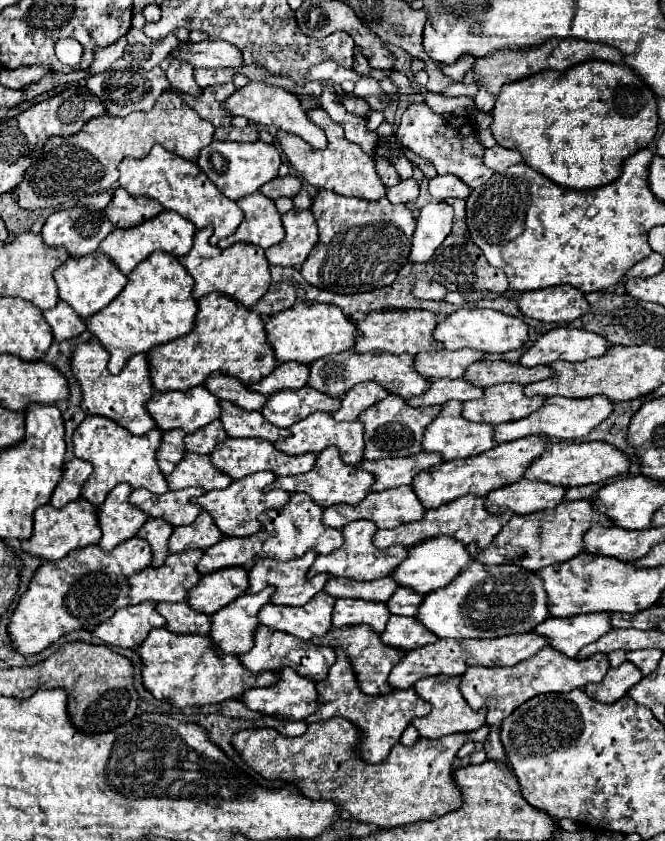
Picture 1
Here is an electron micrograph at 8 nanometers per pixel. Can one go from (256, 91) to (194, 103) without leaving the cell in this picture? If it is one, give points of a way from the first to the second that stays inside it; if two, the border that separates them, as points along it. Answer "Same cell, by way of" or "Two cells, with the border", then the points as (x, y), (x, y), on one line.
Two cells, with the border (234, 117), (233, 114), (231, 114), (231, 112), (226, 111), (224, 105), (227, 101), (227, 98), (230, 98), (238, 89)

